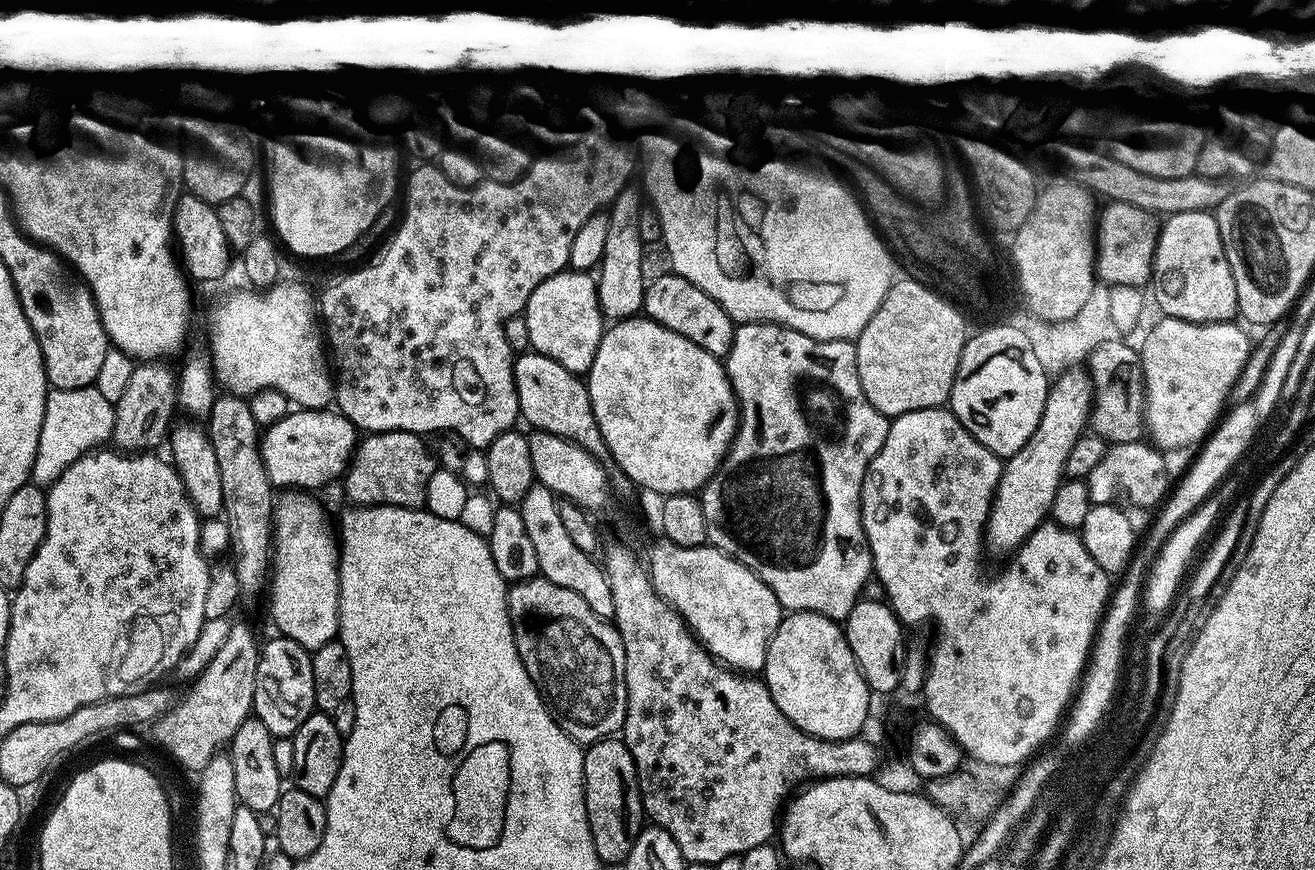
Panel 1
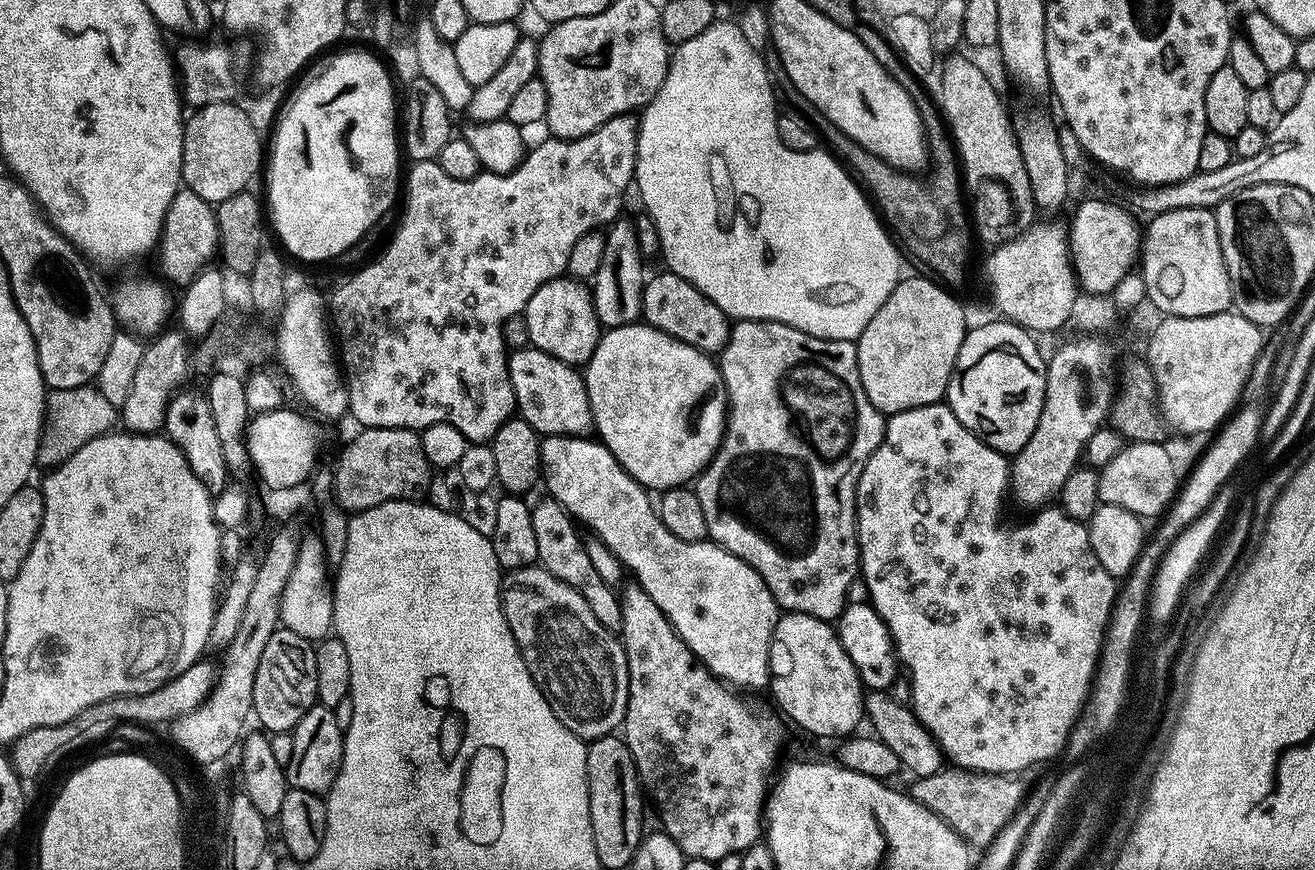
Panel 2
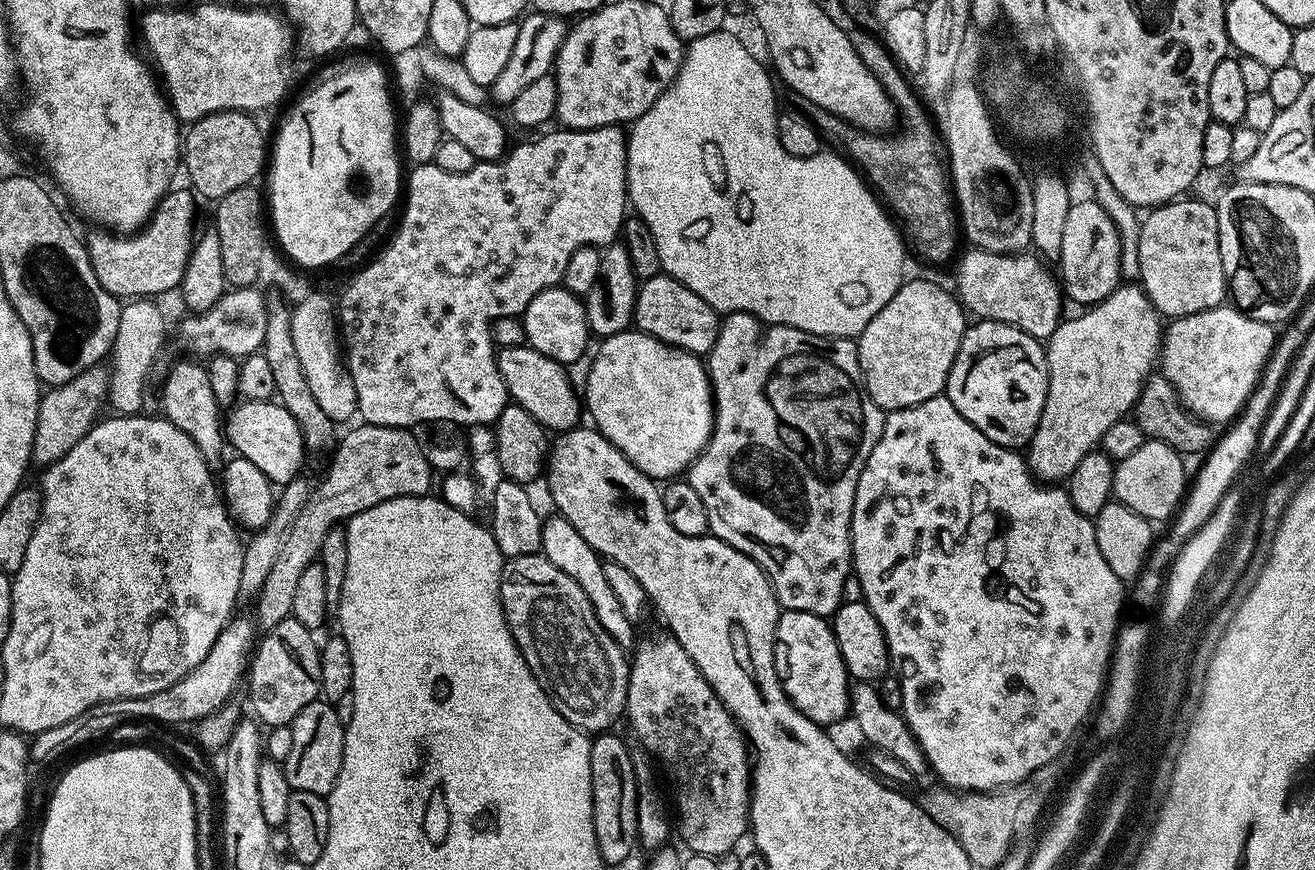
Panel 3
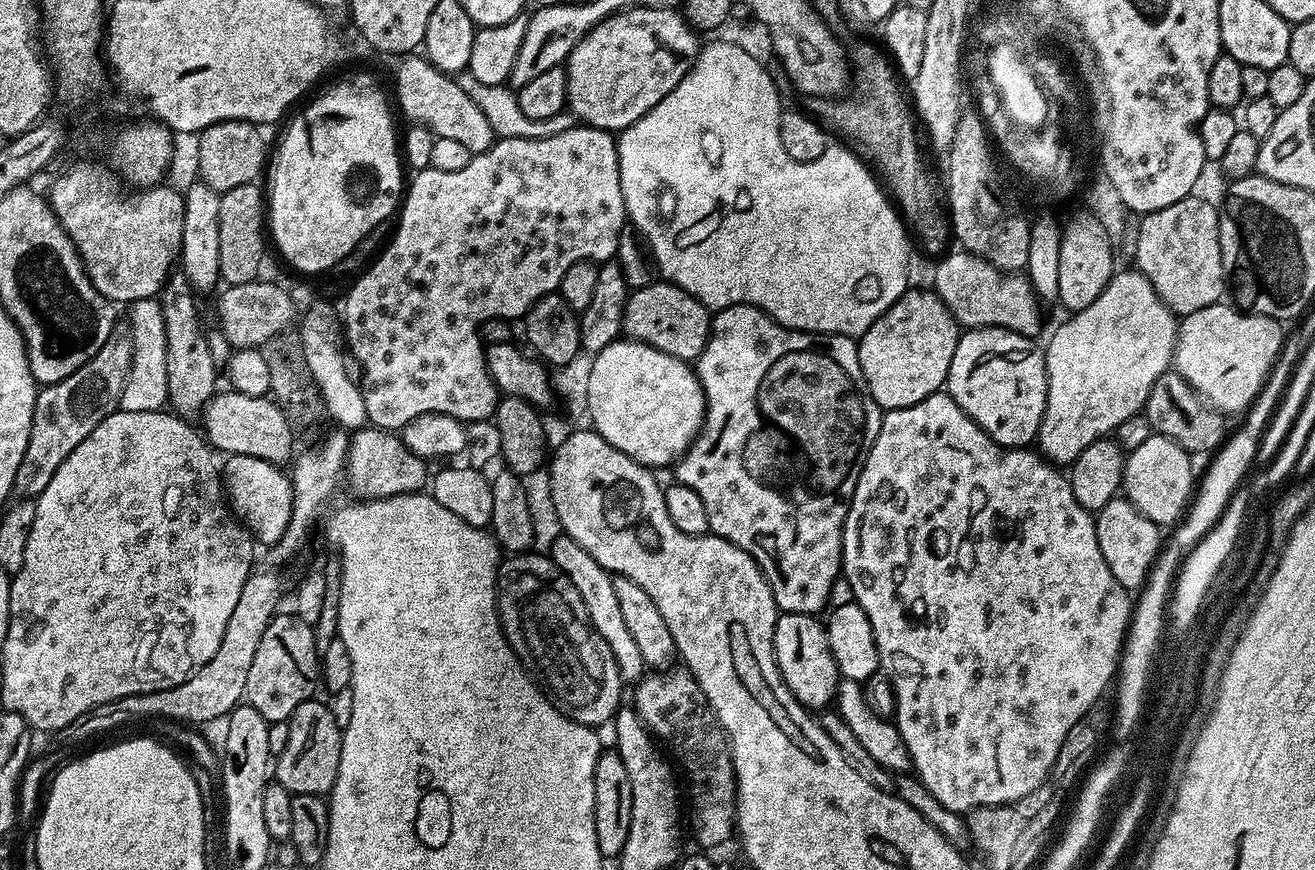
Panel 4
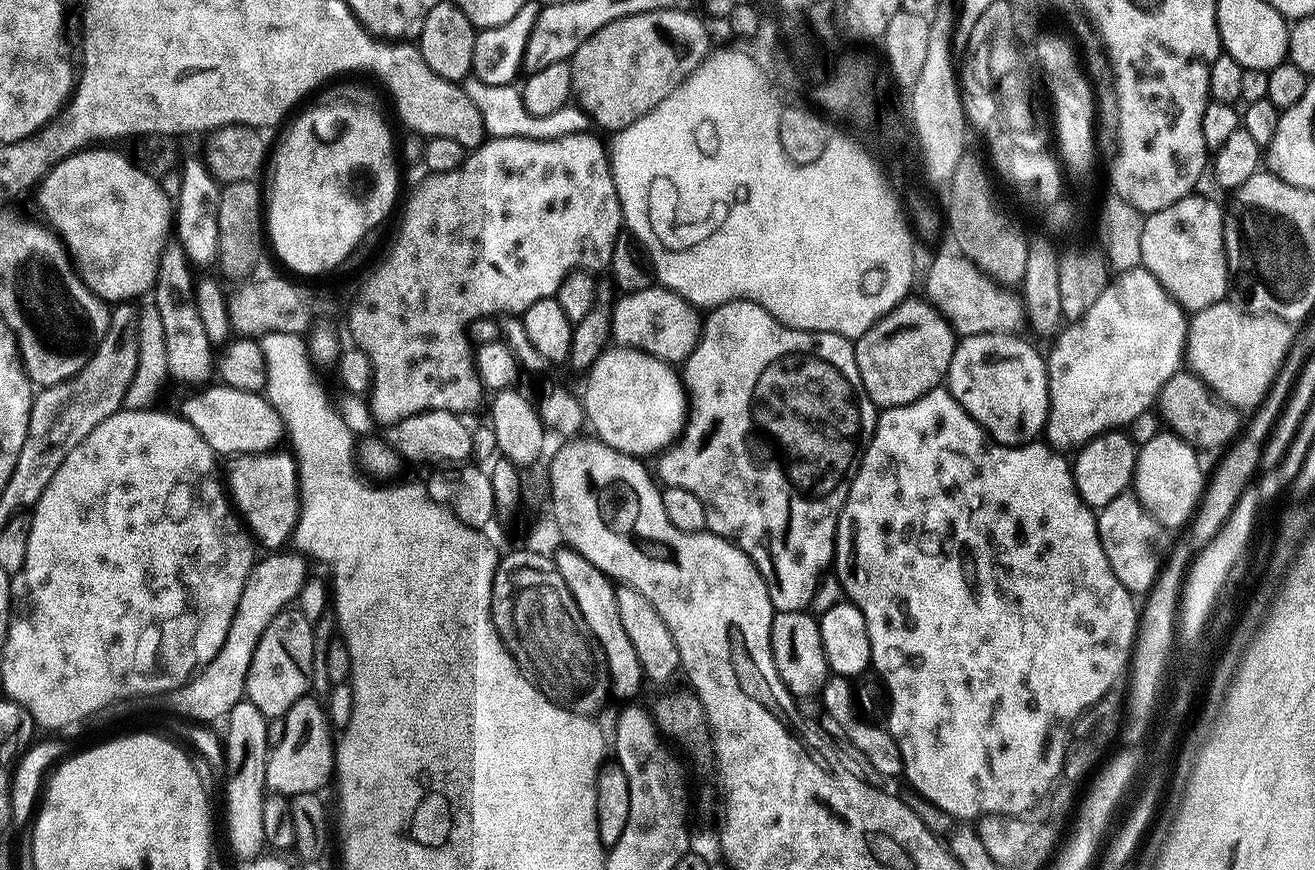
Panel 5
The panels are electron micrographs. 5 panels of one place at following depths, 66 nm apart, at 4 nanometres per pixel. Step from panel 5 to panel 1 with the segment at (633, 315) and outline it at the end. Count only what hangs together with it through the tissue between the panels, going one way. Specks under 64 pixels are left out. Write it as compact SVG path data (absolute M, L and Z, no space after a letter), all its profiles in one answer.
M665 271L665 276L656 276L647 281L644 290L643 315L648 319L666 326L666 330L674 330L674 334L682 334L682 338L690 338L694 346L702 346L706 354L727 357L730 346L734 342L736 324L732 316L706 290L698 290L694 282L682 278L677 272Z

